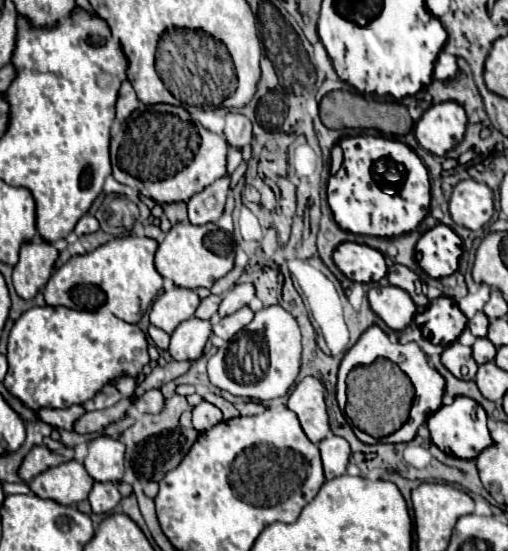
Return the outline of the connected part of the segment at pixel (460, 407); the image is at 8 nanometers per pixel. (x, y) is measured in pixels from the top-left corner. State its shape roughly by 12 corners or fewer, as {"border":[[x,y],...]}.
{"border":[[454,397],[426,419],[432,441],[474,459],[492,445],[486,411]]}

